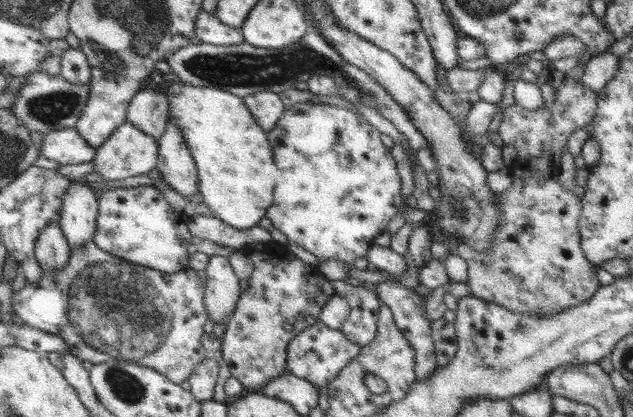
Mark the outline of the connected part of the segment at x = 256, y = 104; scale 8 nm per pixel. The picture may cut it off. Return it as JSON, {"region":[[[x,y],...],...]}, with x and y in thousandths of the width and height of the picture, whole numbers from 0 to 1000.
{"region":[[[409,218],[382,233],[382,237],[389,242],[389,252],[395,259],[403,288],[422,317],[438,302],[438,295],[447,283],[449,269],[453,261],[452,247],[436,221]]]}

